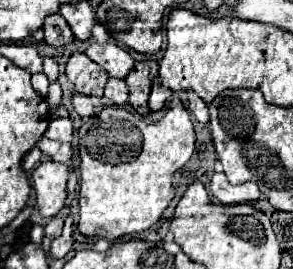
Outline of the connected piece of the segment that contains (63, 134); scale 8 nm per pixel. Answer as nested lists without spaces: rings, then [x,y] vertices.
[[[53,118],[49,120],[49,128],[45,132],[47,138],[57,142],[71,142],[73,138],[73,124],[69,118]]]

